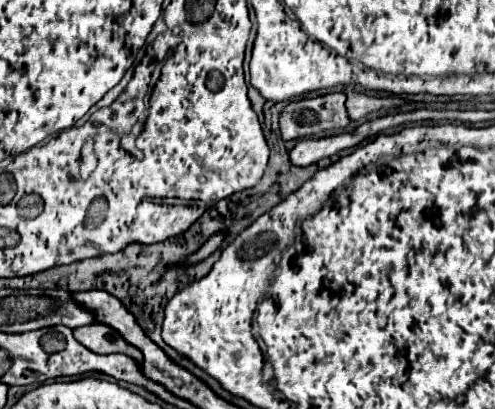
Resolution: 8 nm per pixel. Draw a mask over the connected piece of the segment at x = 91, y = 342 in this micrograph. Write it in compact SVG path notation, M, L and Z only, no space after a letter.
M92 323L88 327L74 329L74 335L76 335L76 341L80 341L84 347L88 347L94 353L100 353L100 355L124 353L124 355L132 357L138 365L142 365L140 351L136 351L136 347L132 347L130 343L124 343L124 339L120 339L120 335L116 335L116 331L112 331L112 327Z

